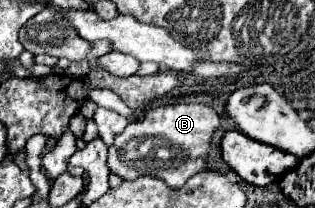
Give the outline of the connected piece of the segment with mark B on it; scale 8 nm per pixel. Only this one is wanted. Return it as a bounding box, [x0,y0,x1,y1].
[108,104,220,188]

